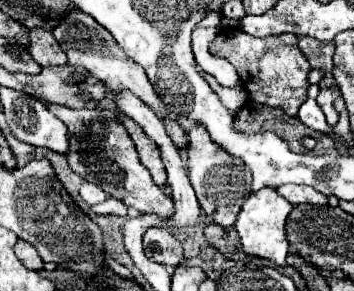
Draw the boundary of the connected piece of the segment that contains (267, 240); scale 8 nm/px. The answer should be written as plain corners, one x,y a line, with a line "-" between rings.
262,188
260,192
250,194
246,204
242,206
238,218
236,218
236,230
242,242
242,248
250,256
260,256
266,260
272,260
278,266
286,266
286,254
288,254
288,240
286,240
286,218
292,210
292,204
276,194
274,188

